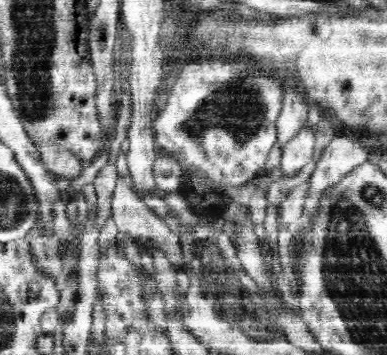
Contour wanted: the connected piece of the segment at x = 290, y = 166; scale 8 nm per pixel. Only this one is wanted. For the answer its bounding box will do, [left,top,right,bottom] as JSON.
[281,122,315,178]

